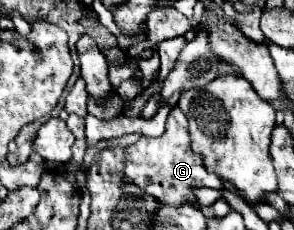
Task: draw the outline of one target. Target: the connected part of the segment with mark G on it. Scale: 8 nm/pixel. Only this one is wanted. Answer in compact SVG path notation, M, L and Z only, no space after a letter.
M174 107L170 111L164 135L154 138L142 136L138 142L128 147L126 179L142 185L150 195L154 195L156 199L160 199L164 205L170 205L170 207L180 207L180 205L198 207L198 199L194 191L202 187L212 187L216 191L224 189L222 181L216 179L214 173L206 171L204 157L192 151L188 121L186 121L186 115L180 111L180 107Z

